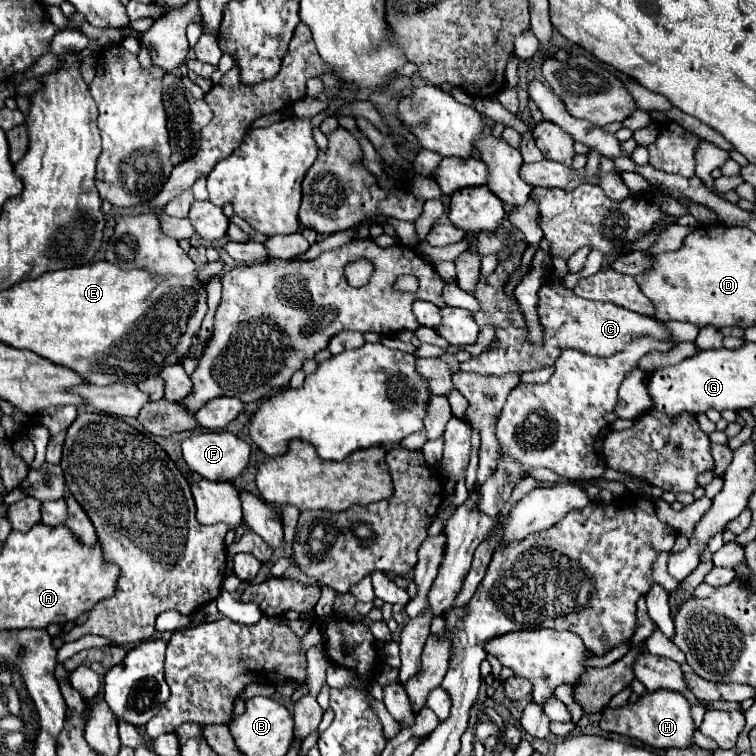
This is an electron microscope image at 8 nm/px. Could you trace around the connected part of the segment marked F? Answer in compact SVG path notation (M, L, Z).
M223 430L223 432L201 432L201 434L193 434L187 440L183 440L183 460L187 462L187 466L201 474L205 480L213 480L213 482L231 482L237 476L241 476L241 472L247 468L249 464L249 444L239 440L235 434Z

